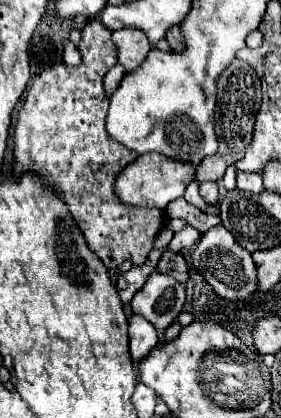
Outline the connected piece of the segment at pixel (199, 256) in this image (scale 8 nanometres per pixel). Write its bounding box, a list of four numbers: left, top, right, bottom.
[191,226,257,300]

